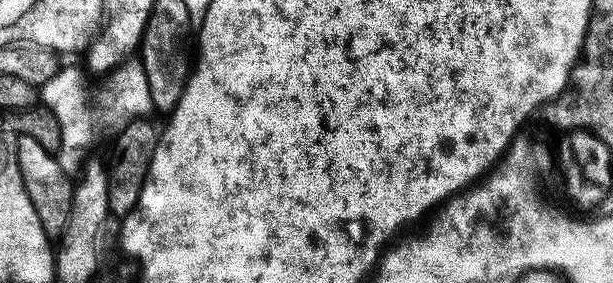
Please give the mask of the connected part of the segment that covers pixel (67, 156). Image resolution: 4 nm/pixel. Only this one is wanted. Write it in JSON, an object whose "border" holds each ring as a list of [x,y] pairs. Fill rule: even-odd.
{"border":[[[124,62],[115,69],[114,75],[116,75],[116,92],[111,92],[108,88],[91,92],[88,89],[87,78],[78,69],[68,68],[68,66],[61,67],[56,77],[49,84],[43,85],[44,100],[48,103],[45,104],[47,111],[55,116],[62,130],[58,159],[64,172],[76,174],[76,171],[83,166],[88,151],[107,132],[115,133],[125,128],[132,120],[147,117],[148,111],[153,111],[152,94],[143,64]]]}

